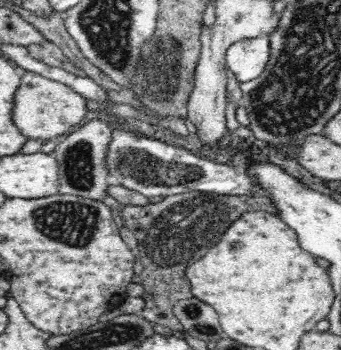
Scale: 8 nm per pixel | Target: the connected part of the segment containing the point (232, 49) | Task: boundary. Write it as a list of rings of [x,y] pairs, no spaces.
[[[260,36],[233,43],[226,52],[225,64],[237,81],[246,83],[256,79],[270,59],[270,40]]]

